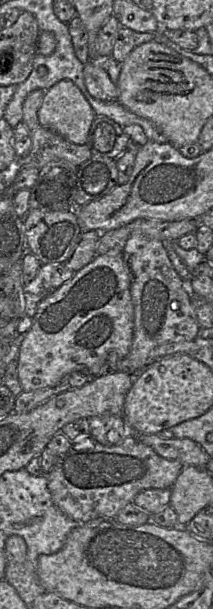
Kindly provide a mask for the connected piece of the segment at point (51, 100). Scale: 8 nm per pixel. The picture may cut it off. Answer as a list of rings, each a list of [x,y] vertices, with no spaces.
[[[68,79],[45,91],[38,111],[38,120],[43,127],[78,145],[86,144],[95,117],[81,90]]]

